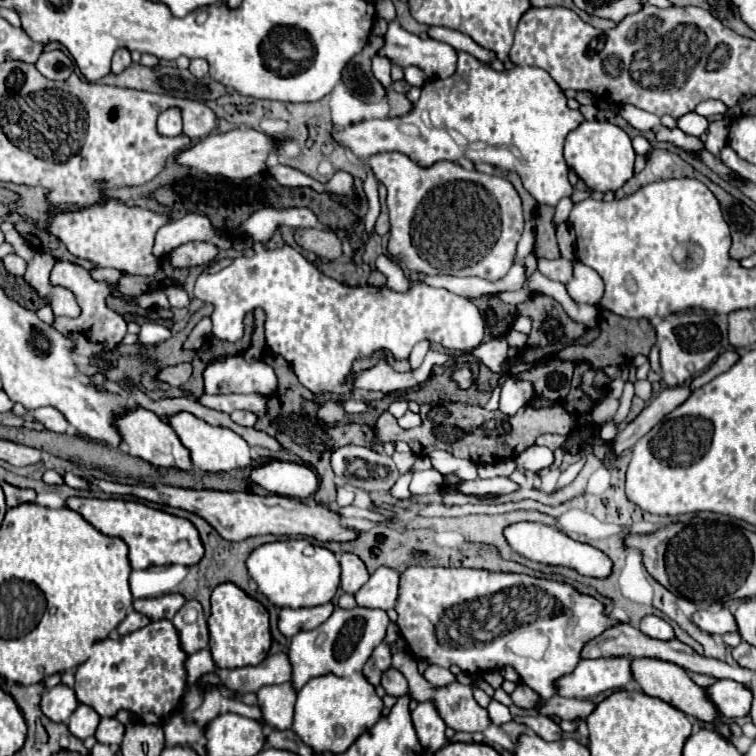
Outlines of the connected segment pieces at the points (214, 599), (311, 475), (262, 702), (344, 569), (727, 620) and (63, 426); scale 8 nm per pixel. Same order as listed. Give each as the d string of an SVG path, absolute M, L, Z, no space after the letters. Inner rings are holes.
M219 584L211 596L211 618L209 618L209 646L213 660L219 668L239 668L239 666L255 666L267 658L271 648L271 626L267 608L245 594L235 584Z
M285 460L261 462L251 468L249 478L271 494L293 498L309 498L319 486L317 474L307 464Z
M291 682L263 686L257 690L257 702L263 712L267 724L275 726L277 730L291 728L293 722L293 706L295 706L297 690Z
M341 554L339 562L341 562L341 588L349 594L355 594L369 580L369 572L359 556Z
M723 608L719 612L709 612L709 610L699 610L693 614L693 624L701 628L707 634L725 634L725 632L735 632L737 624L733 614Z
M37 408L33 412L33 418L37 422L41 422L47 430L53 430L53 432L65 432L69 426L65 416L61 416L61 412L57 412L57 408Z

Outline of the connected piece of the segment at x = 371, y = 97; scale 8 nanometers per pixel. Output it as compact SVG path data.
M371 36L367 46L347 64L347 68L343 72L343 82L347 84L347 88L353 94L363 96L365 102L381 102L385 98L385 90L383 90L381 82L371 72L371 58L381 48L381 40L383 38Z

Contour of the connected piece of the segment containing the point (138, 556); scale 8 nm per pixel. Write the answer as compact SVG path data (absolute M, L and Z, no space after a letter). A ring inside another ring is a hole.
M69 498L67 506L79 512L87 522L91 522L99 532L107 536L119 536L129 546L129 560L133 570L145 570L151 566L165 564L181 564L193 566L199 564L205 556L205 548L201 544L199 530L187 520L163 510L155 510L135 500L119 500L119 498Z

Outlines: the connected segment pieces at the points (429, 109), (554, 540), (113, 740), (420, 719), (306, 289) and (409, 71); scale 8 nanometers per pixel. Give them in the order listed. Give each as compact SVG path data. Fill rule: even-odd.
M459 52L459 64L457 72L445 80L429 80L421 88L421 98L413 106L413 110L403 118L373 118L373 120L361 120L349 126L333 124L329 130L331 138L343 146L345 150L351 150L357 158L365 160L377 152L393 152L399 150L413 160L417 160L421 166L431 166L437 160L451 160L455 162L459 156L465 156L473 164L485 164L515 170L527 192L539 202L555 206L562 198L571 196L573 187L568 179L569 167L563 158L563 142L565 136L579 128L579 124L585 122L583 114L579 110L571 110L567 106L567 98L563 90L555 84L555 80L541 68L529 68L519 66L505 72L495 72L491 66L485 66L477 58L473 58L467 52Z
M517 522L517 524L511 524L509 528L505 528L505 538L515 552L519 552L521 556L525 556L533 562L543 562L543 564L553 564L553 566L569 566L569 568L575 568L579 574L597 576L597 578L605 578L611 574L611 560L601 550L573 540L553 526L537 524L537 522Z
M107 718L107 720L101 720L101 724L95 732L95 738L97 738L97 742L103 742L103 744L117 748L123 740L123 732L125 732L125 726L119 720Z
M419 702L419 706L411 712L413 716L413 726L417 732L417 738L421 746L429 752L437 752L447 744L445 738L445 722L441 720L437 708L433 708L433 702Z
M253 242L253 256L235 258L233 264L221 272L201 274L195 282L195 298L213 304L213 334L215 338L229 342L242 338L247 310L261 308L267 316L267 346L293 366L299 382L311 392L345 394L359 388L387 394L420 385L431 376L433 366L443 366L451 356L429 350L419 368L397 372L389 368L381 354L381 360L373 368L359 370L355 376L349 376L355 358L371 356L377 350L389 350L399 360L409 358L413 346L421 340L438 342L453 351L470 352L475 349L477 360L481 360L491 372L501 374L499 384L493 390L493 398L485 404L487 410L499 408L501 384L509 380L509 374L503 370L503 364L509 358L509 344L503 336L481 344L485 322L471 300L427 284L413 284L405 294L375 286L347 286L321 274L291 246L267 250L265 244Z
M411 66L411 68L405 68L405 80L407 80L409 84L413 84L413 86L423 86L425 80L427 80L427 76L425 76L419 68Z

